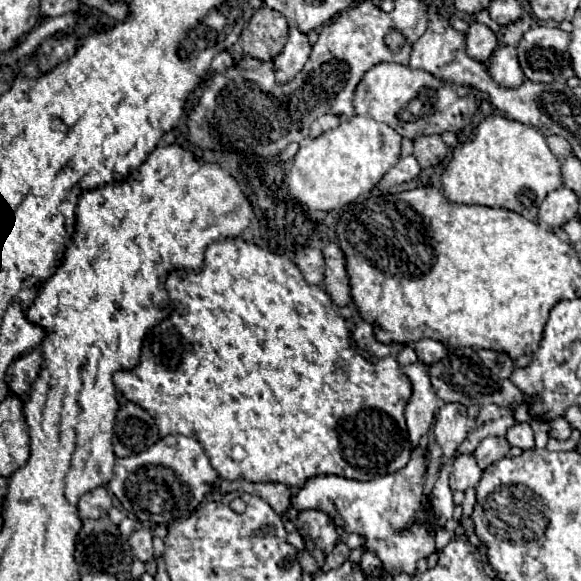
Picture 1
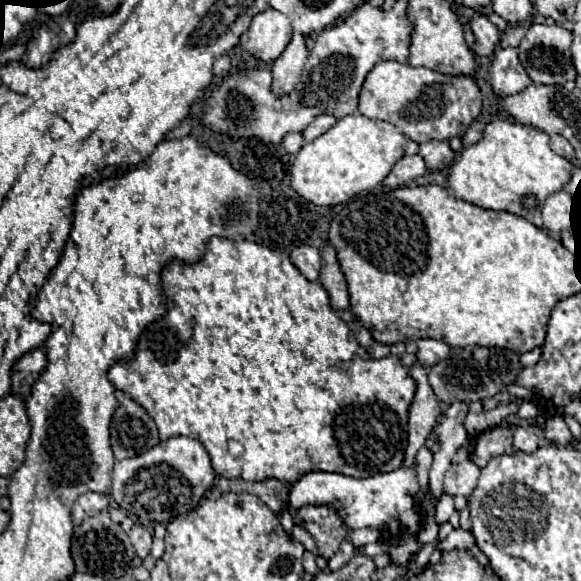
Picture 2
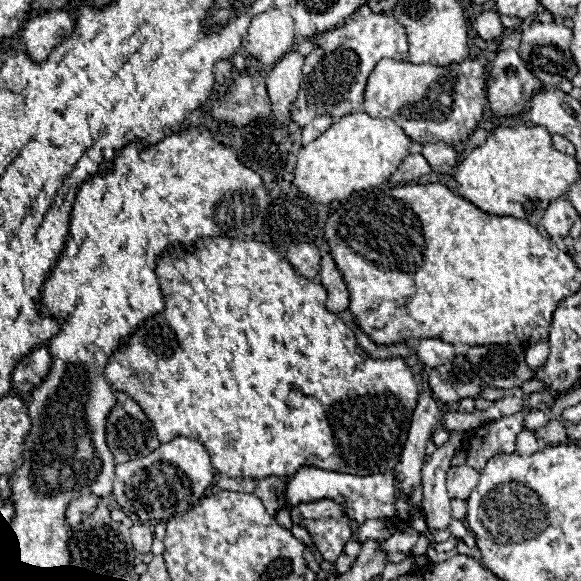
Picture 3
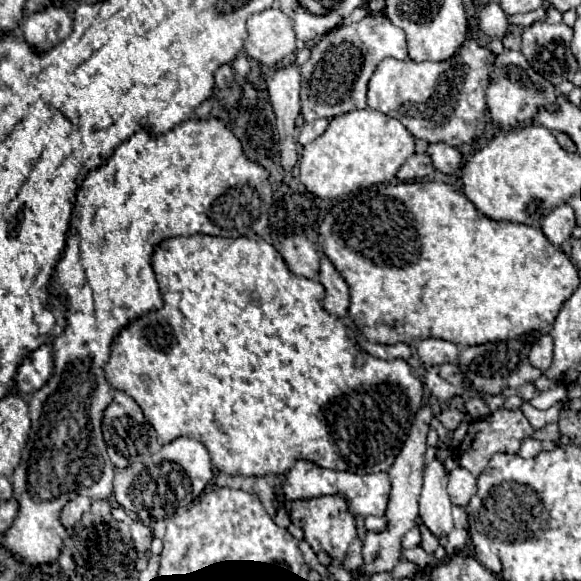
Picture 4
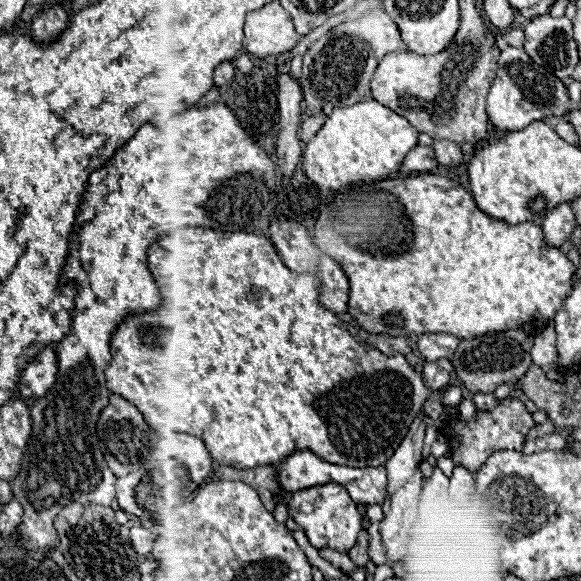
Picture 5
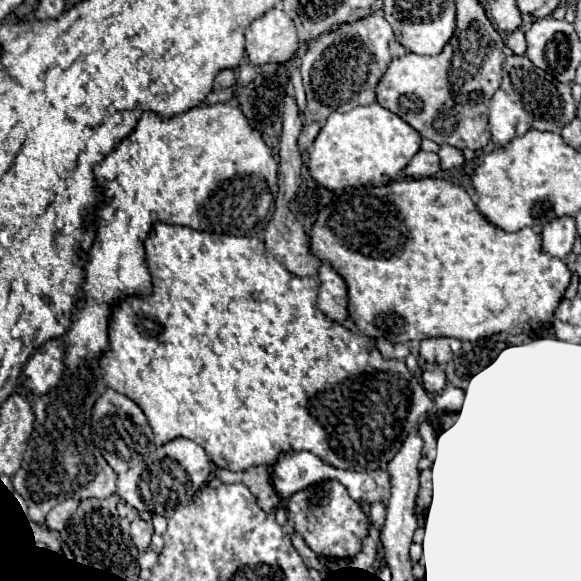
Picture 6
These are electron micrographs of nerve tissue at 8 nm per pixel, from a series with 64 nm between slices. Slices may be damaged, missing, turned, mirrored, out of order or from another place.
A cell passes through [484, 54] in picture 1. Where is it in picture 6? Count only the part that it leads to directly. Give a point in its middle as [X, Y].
[505, 15]

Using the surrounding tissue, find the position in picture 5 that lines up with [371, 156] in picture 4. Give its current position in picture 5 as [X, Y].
[371, 151]

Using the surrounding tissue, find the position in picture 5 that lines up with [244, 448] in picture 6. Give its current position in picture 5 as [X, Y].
[244, 443]

